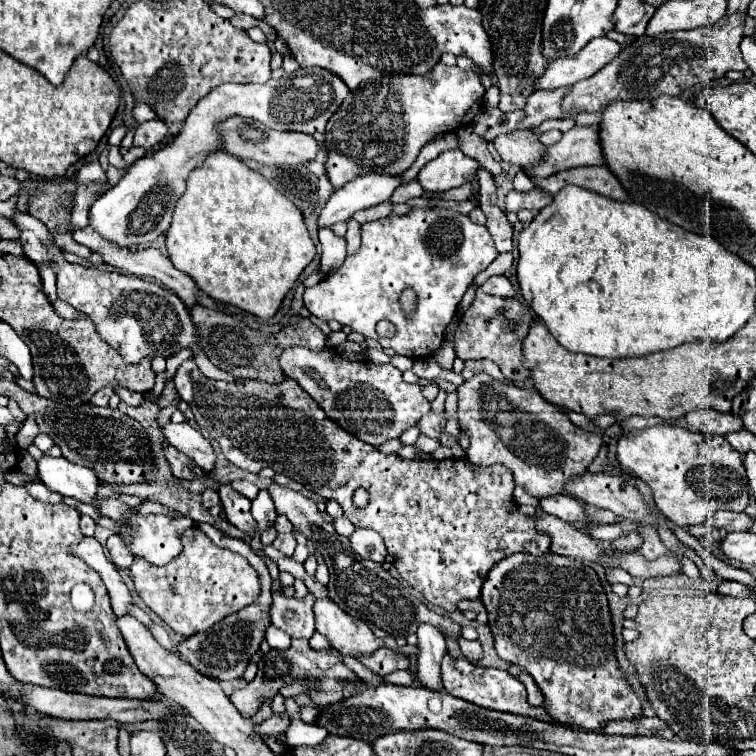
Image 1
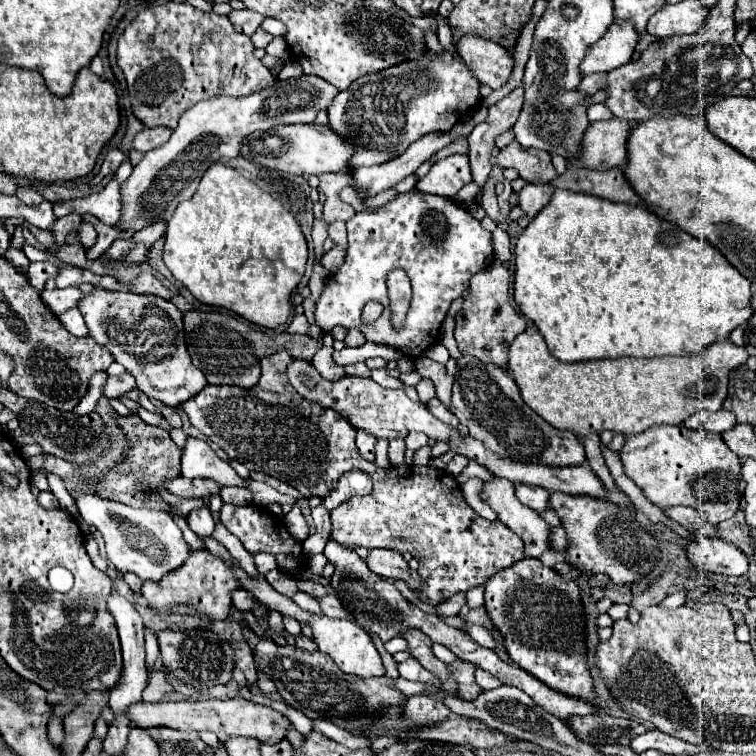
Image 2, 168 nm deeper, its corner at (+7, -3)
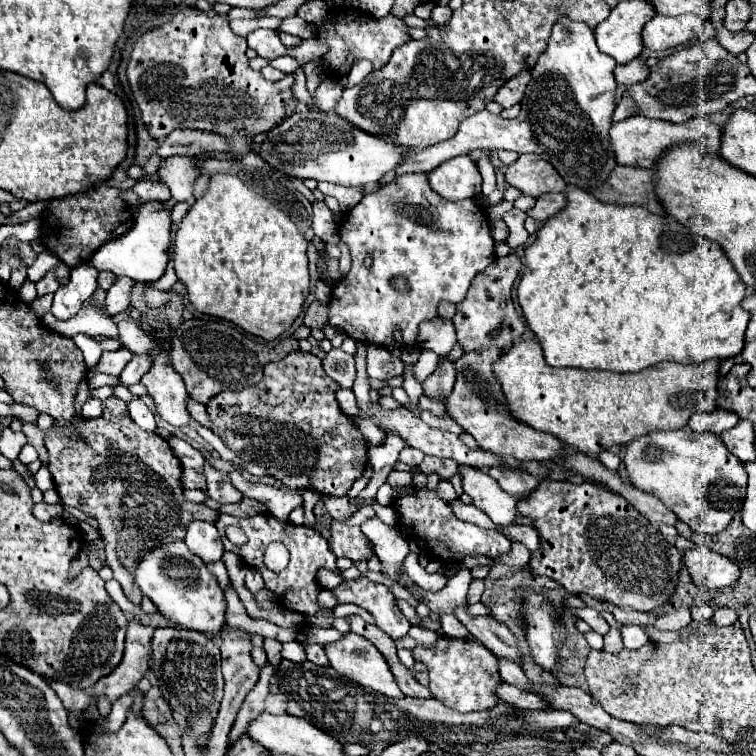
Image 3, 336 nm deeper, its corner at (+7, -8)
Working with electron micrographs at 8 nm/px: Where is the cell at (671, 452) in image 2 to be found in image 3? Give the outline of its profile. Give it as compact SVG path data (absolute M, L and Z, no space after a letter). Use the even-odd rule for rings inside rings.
M692 428L650 432L626 446L624 464L636 488L656 496L694 532L716 534L724 530L746 498L746 470L728 452L716 434L694 432Z

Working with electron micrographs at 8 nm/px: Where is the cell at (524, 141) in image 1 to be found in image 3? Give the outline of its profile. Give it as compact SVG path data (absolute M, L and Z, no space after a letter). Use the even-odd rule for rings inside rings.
M522 154L506 170L506 182L518 188L526 196L538 198L546 192L564 192L566 182L552 168L550 162L542 160L538 154Z

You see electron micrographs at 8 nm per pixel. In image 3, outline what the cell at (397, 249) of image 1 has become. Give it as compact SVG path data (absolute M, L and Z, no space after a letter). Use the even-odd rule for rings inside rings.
M422 172L396 176L392 182L380 186L376 192L366 194L352 210L346 212L340 224L340 240L350 250L352 270L336 284L336 290L332 290L328 326L340 328L344 334L364 344L378 346L392 344L392 332L396 328L402 330L404 346L416 346L418 324L424 320L432 320L442 300L456 304L462 302L472 278L488 268L494 262L492 258L496 258L488 216L484 214L482 220L480 206L474 200L450 202L434 194L428 184L428 174ZM366 256L372 256L372 270L364 266ZM396 276L402 276L406 280L406 292L392 286L392 278Z

